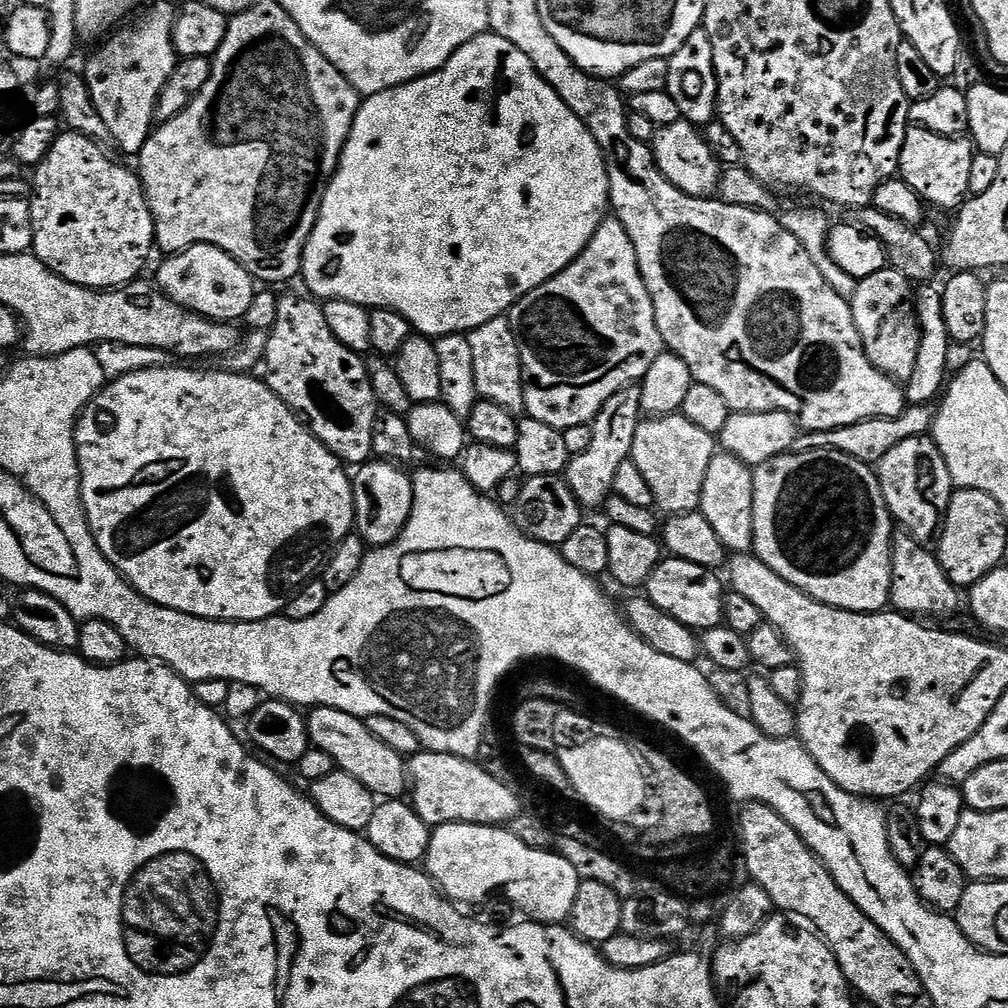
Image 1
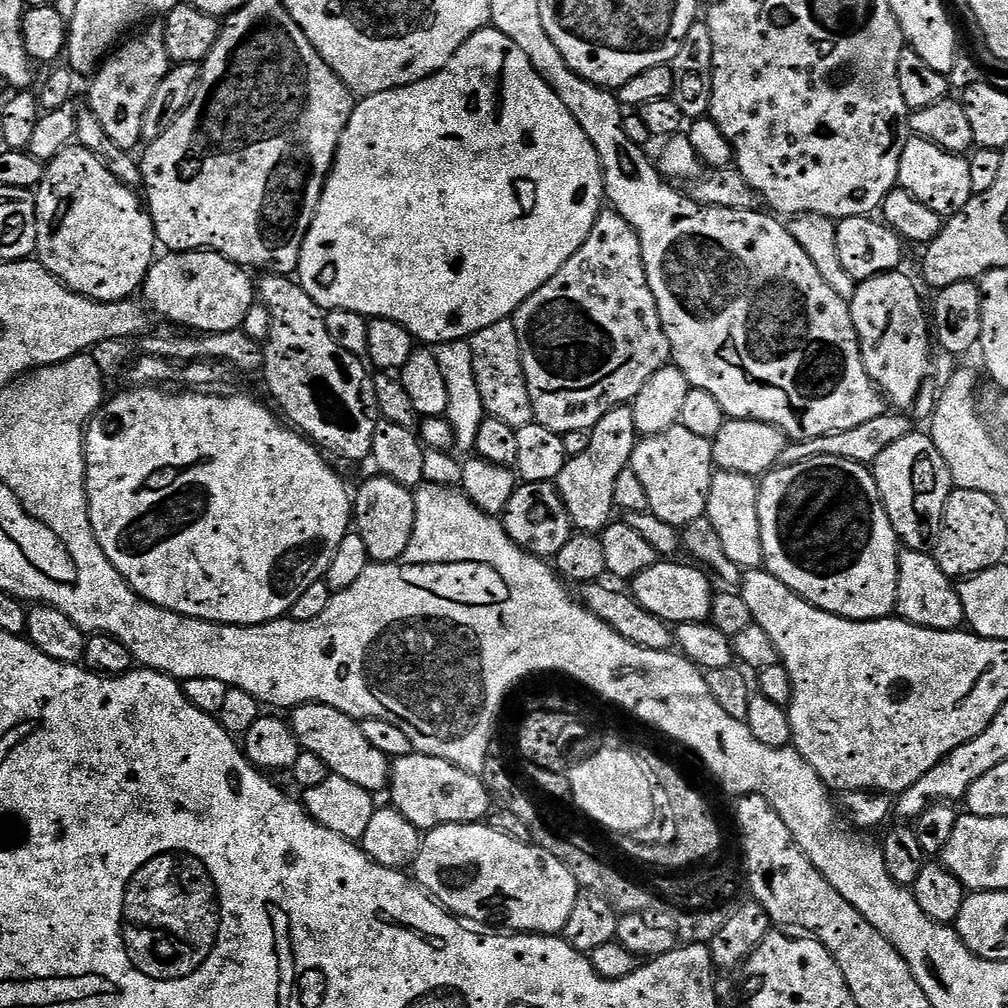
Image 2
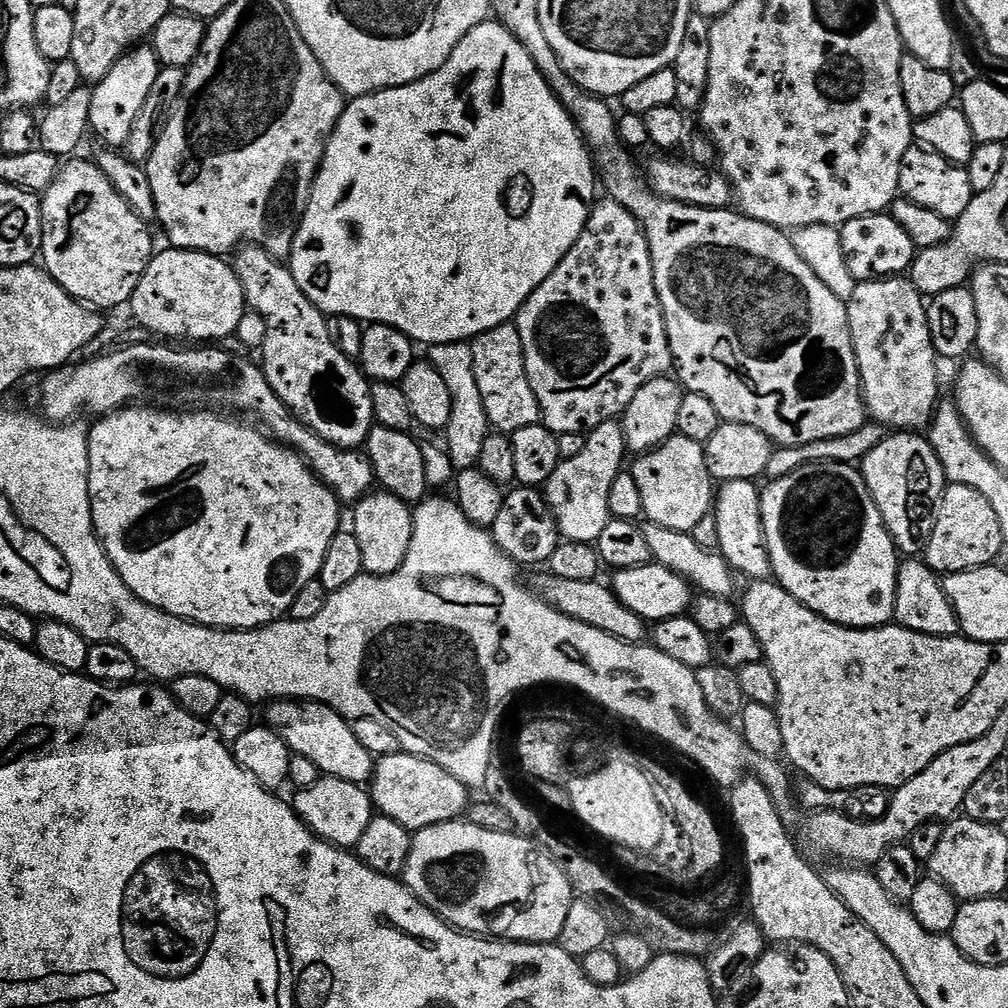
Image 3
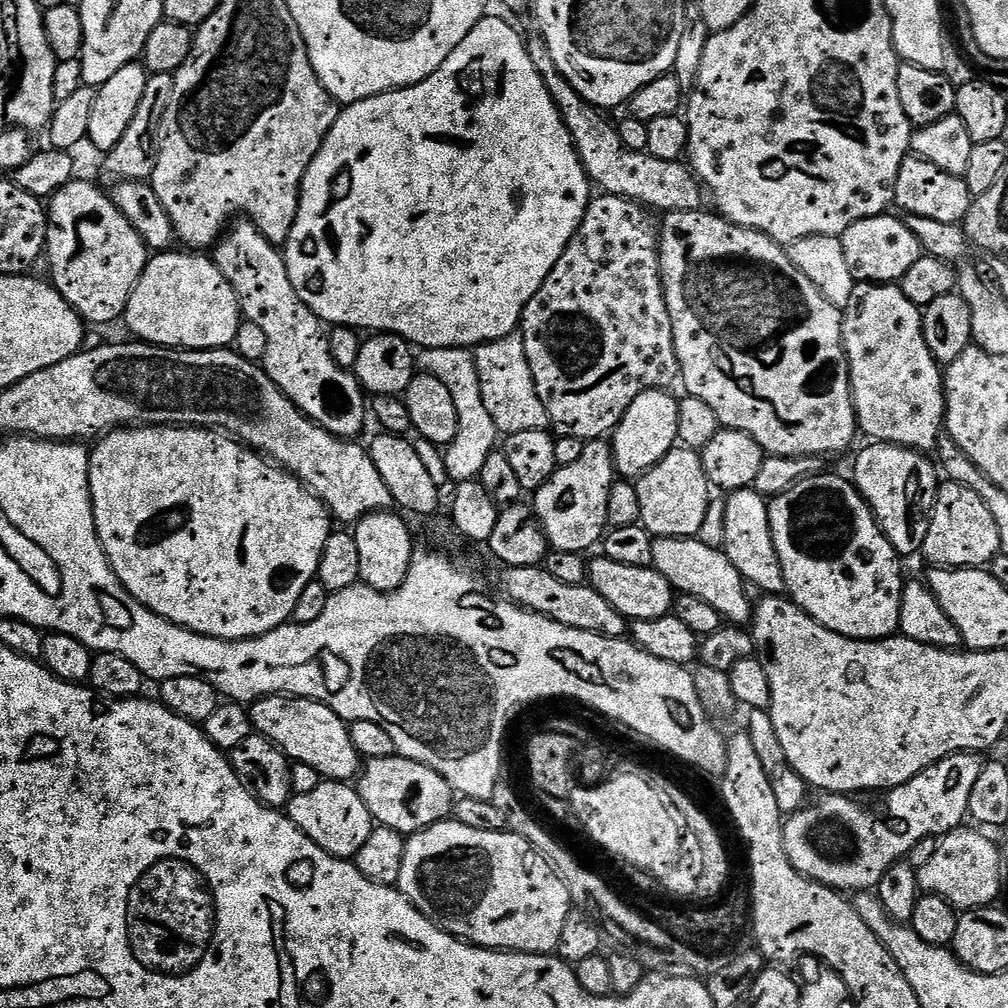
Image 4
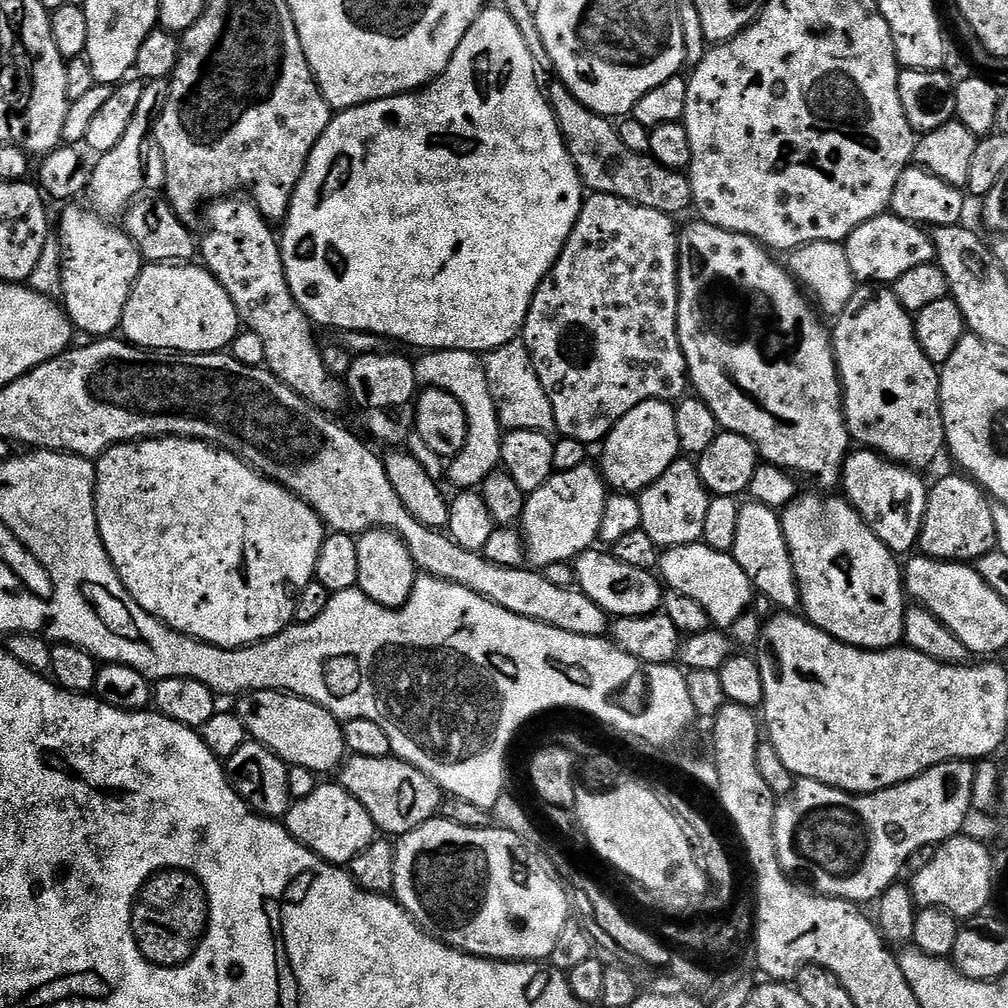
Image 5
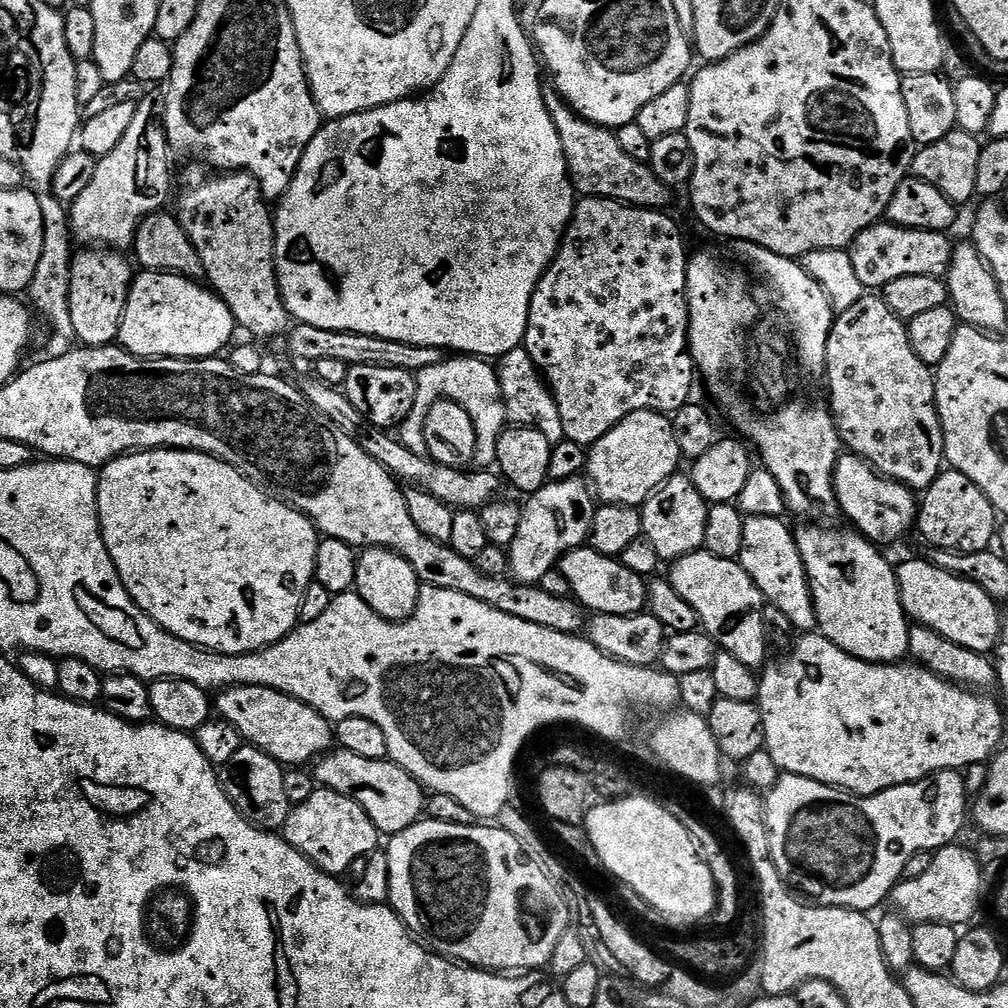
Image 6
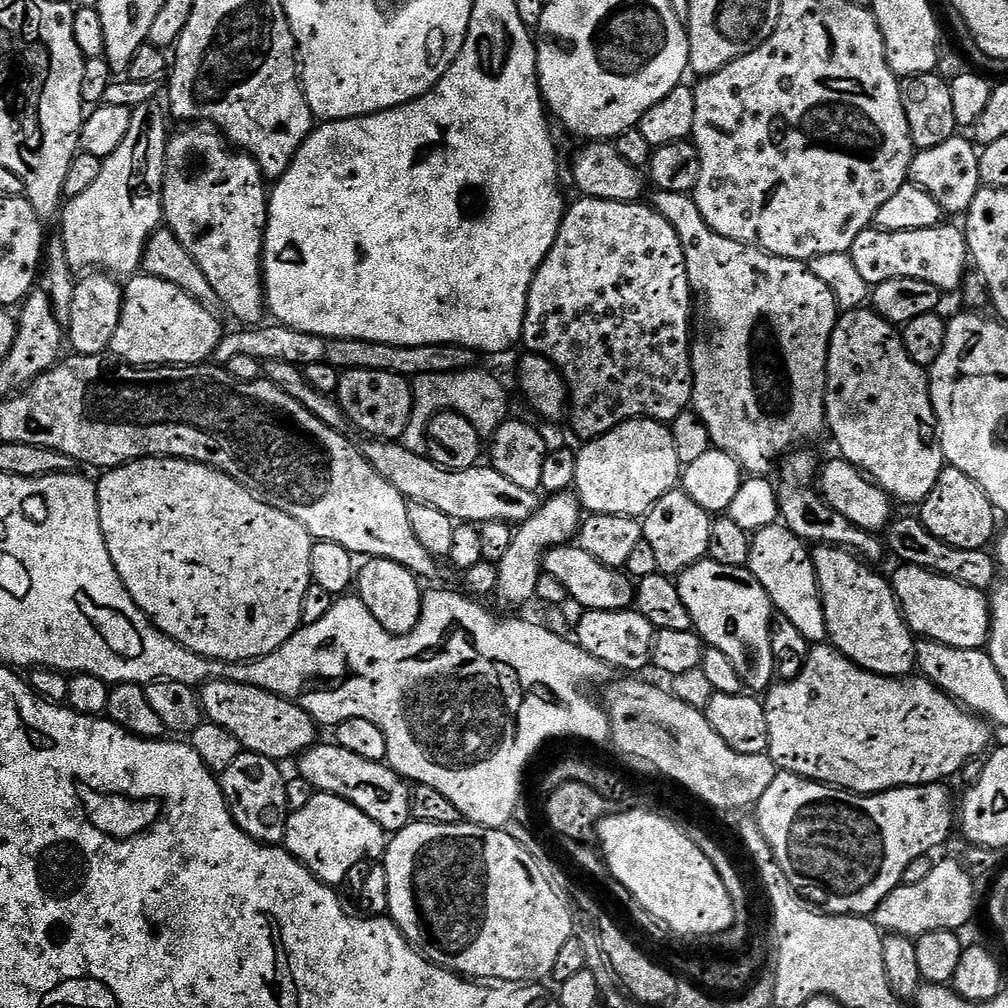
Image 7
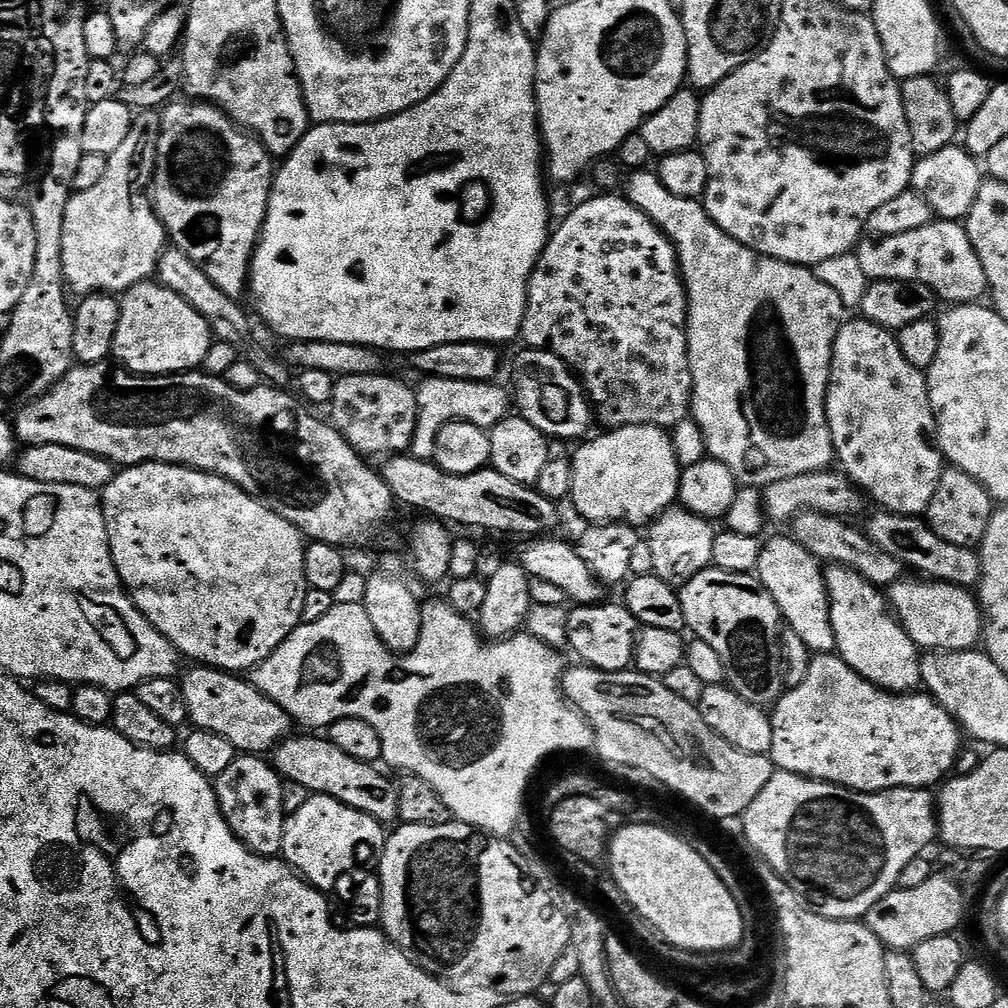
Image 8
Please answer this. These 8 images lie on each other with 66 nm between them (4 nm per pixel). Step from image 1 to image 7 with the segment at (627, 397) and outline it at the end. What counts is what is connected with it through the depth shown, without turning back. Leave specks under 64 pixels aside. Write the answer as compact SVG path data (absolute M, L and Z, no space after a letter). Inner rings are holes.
M575 491L554 492L547 497L548 501L541 503L536 509L536 513L531 516L526 523L519 525L513 531L512 541L506 549L506 554L502 557L502 562L496 565L498 570L498 586L494 593L495 599L500 599L508 608L516 608L519 604L524 604L527 600L530 602L536 600L536 587L538 586L538 578L542 574L542 565L544 555L551 550L563 544L575 541L580 531L580 522L582 519L582 509L580 507L580 498Z

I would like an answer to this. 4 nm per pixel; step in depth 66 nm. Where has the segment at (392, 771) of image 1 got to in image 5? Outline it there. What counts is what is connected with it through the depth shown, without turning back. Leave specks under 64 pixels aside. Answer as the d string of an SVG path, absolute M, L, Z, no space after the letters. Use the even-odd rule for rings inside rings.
M258 690L243 693L235 701L234 711L242 718L249 737L266 746L289 766L306 766L317 774L335 773L346 759L342 721L330 710L288 692Z

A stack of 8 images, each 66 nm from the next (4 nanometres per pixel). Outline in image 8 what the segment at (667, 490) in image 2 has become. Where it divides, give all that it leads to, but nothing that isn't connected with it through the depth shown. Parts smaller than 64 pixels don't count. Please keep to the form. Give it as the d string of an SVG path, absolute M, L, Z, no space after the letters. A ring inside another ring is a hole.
M673 506L651 521L648 530L646 539L650 542L650 551L654 557L654 574L671 588L683 588L690 578L694 578L694 574L711 565L717 529L698 514L687 512L683 506Z

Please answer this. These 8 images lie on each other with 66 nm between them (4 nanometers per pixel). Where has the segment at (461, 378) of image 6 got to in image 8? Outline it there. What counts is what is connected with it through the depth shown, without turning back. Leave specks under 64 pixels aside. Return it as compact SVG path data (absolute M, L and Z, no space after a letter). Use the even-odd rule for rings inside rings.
M430 376L419 381L420 388L416 393L416 429L410 455L415 459L432 460L436 449L438 430L455 420L470 422L474 426L490 430L498 422L502 422L510 415L510 392L499 388L499 383L486 382L458 382L458 378L438 378Z

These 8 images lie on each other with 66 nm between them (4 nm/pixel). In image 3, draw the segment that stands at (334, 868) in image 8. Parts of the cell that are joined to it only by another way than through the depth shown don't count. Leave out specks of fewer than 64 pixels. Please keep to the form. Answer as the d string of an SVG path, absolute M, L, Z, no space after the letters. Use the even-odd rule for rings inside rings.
M321 775L320 780L314 782L314 786L301 788L295 795L296 797L291 797L290 803L293 810L300 815L300 821L312 833L320 837L327 844L333 844L335 848L343 848L345 850L355 849L358 838L362 838L362 834L366 831L366 826L370 826L374 815L374 805L369 789L354 782L342 782L342 778Z

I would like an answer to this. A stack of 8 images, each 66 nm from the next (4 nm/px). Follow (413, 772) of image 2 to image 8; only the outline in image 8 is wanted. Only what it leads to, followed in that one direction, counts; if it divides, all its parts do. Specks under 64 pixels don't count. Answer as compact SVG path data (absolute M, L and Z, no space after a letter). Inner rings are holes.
M304 735L308 736L289 736L287 740L276 745L271 753L271 763L284 780L299 782L306 786L310 794L329 796L362 814L370 814L385 826L391 825L391 820L400 820L397 785L394 780L392 784L390 777L383 776L376 764L363 764L358 762L358 758L350 758L350 754L338 750L338 746L331 744L327 738L320 737L319 740L316 737L319 735Z

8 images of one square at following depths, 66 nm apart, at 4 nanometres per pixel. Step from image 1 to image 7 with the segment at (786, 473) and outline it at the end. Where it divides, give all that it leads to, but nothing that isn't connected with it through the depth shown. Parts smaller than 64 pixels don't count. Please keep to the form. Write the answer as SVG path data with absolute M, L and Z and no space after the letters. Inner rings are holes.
M816 546L811 549L811 553L831 647L838 649L847 660L852 660L859 668L865 668L879 676L909 675L916 663L916 640L900 612L900 603L896 601L891 583L885 577L883 580L876 573L875 567L869 566L847 548Z

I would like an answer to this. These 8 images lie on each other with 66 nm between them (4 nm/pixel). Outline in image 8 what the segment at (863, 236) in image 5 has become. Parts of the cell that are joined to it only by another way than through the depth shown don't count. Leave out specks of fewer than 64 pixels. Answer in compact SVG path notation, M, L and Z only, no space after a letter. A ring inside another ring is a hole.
M937 219L918 230L906 230L906 234L894 234L890 238L864 238L854 251L870 282L918 282L936 293L941 301L949 300L947 303L952 306L979 301L979 296L988 292L986 270L982 270L982 262L978 262L968 229L954 220Z

